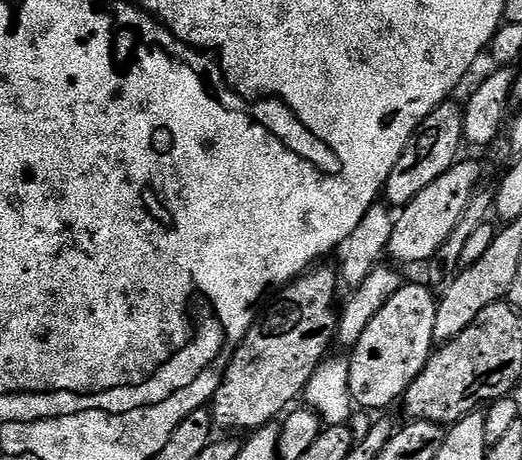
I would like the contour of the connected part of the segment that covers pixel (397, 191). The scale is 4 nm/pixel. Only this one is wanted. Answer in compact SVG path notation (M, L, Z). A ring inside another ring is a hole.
M453 100L436 106L419 125L417 131L407 140L395 168L391 168L391 176L385 182L383 198L390 207L400 208L407 205L427 184L439 180L443 172L452 168L458 161L457 149L463 146L465 137L465 116L460 105L456 106Z

